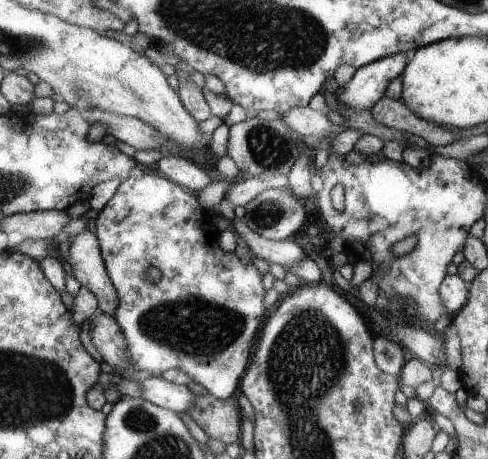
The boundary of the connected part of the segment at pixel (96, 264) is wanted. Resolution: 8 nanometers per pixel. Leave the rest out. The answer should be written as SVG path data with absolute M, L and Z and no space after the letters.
M86 229L70 237L69 241L66 260L71 265L74 278L96 296L99 311L115 317L118 296L106 273L97 236Z

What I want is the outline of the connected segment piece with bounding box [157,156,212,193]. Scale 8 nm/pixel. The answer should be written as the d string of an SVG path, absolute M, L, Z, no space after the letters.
M164 156L157 165L160 174L170 182L186 186L194 192L200 193L212 182L212 178L193 161L180 156Z

